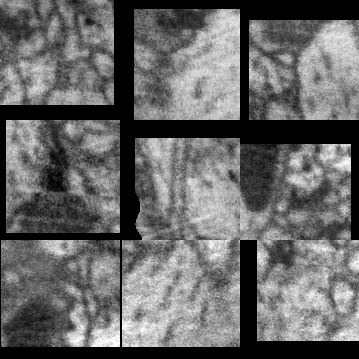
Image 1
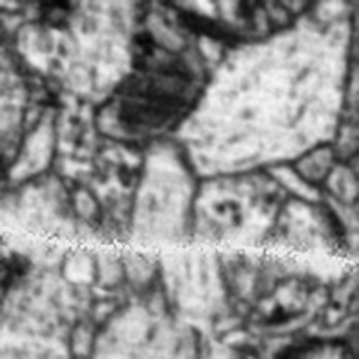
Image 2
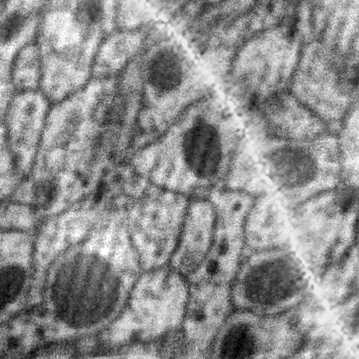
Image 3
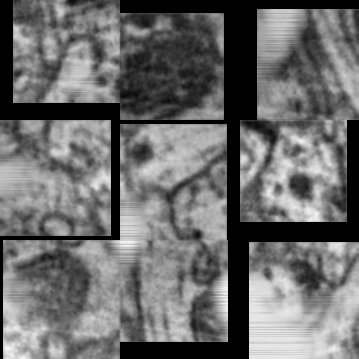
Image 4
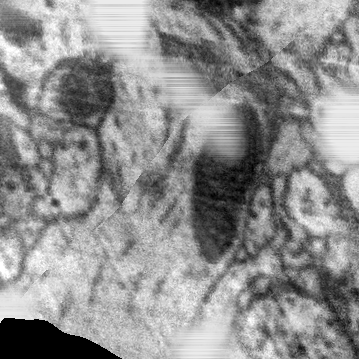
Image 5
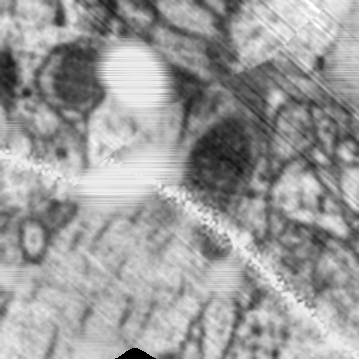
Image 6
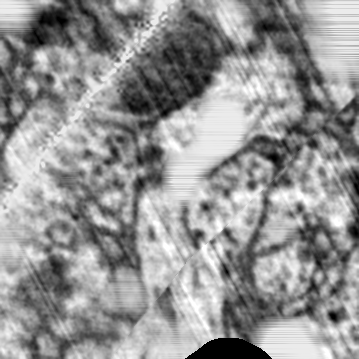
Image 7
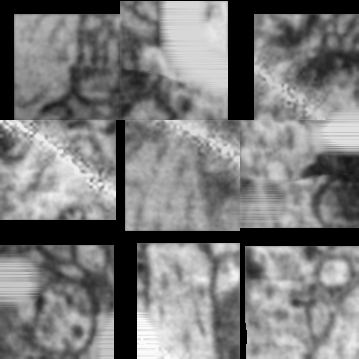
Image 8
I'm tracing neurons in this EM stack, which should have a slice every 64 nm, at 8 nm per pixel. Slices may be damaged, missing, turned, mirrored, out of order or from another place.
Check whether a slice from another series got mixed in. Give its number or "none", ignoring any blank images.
3

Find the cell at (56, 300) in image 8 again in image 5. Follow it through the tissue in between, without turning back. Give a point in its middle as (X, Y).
(307, 201)

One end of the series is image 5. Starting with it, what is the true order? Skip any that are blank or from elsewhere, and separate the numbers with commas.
5, 6, 1, 8, 2, 7, 4

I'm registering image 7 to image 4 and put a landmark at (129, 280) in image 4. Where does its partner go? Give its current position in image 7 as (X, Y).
(137, 302)

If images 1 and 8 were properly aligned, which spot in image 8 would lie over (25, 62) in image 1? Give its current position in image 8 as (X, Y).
(9, 167)

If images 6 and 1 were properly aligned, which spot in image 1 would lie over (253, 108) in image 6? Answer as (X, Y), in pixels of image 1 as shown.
(65, 265)

